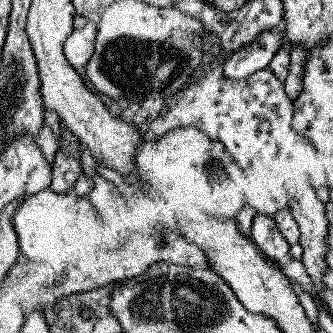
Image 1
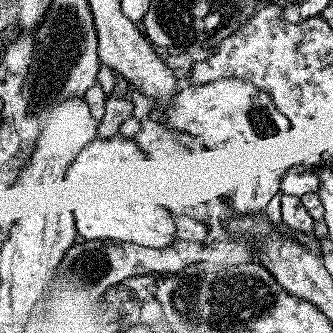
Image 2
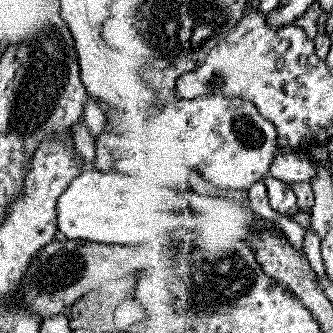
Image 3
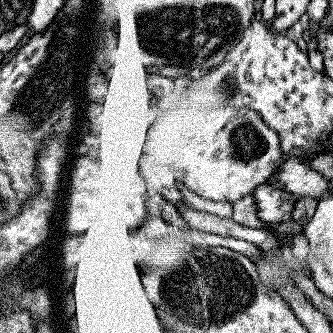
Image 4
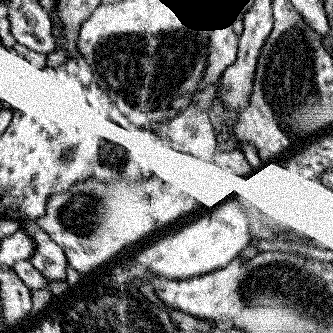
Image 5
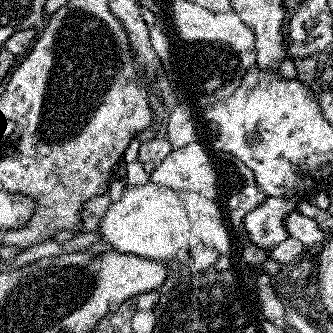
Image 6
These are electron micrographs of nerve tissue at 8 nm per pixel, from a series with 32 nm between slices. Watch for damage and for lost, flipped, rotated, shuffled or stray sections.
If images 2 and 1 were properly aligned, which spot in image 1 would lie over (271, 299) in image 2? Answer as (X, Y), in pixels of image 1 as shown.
(231, 311)

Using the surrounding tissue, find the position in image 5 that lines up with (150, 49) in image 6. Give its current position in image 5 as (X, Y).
(234, 62)

